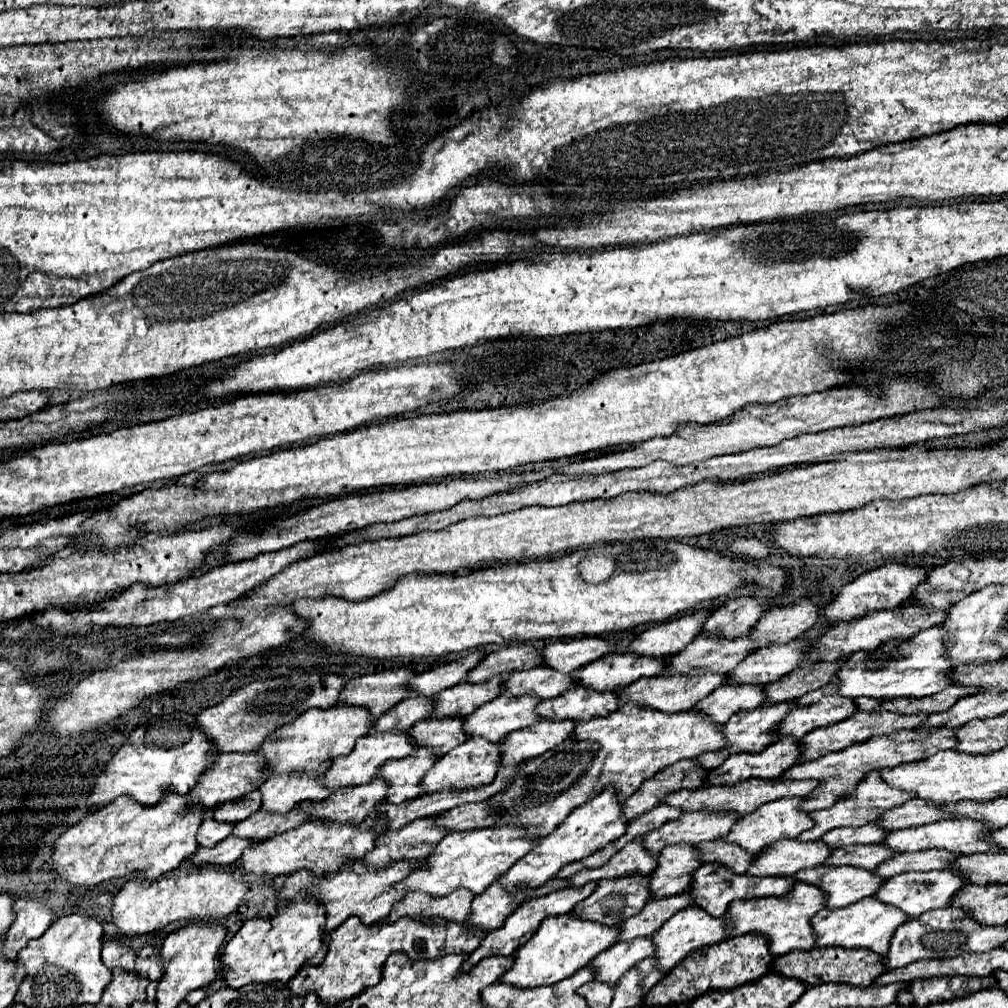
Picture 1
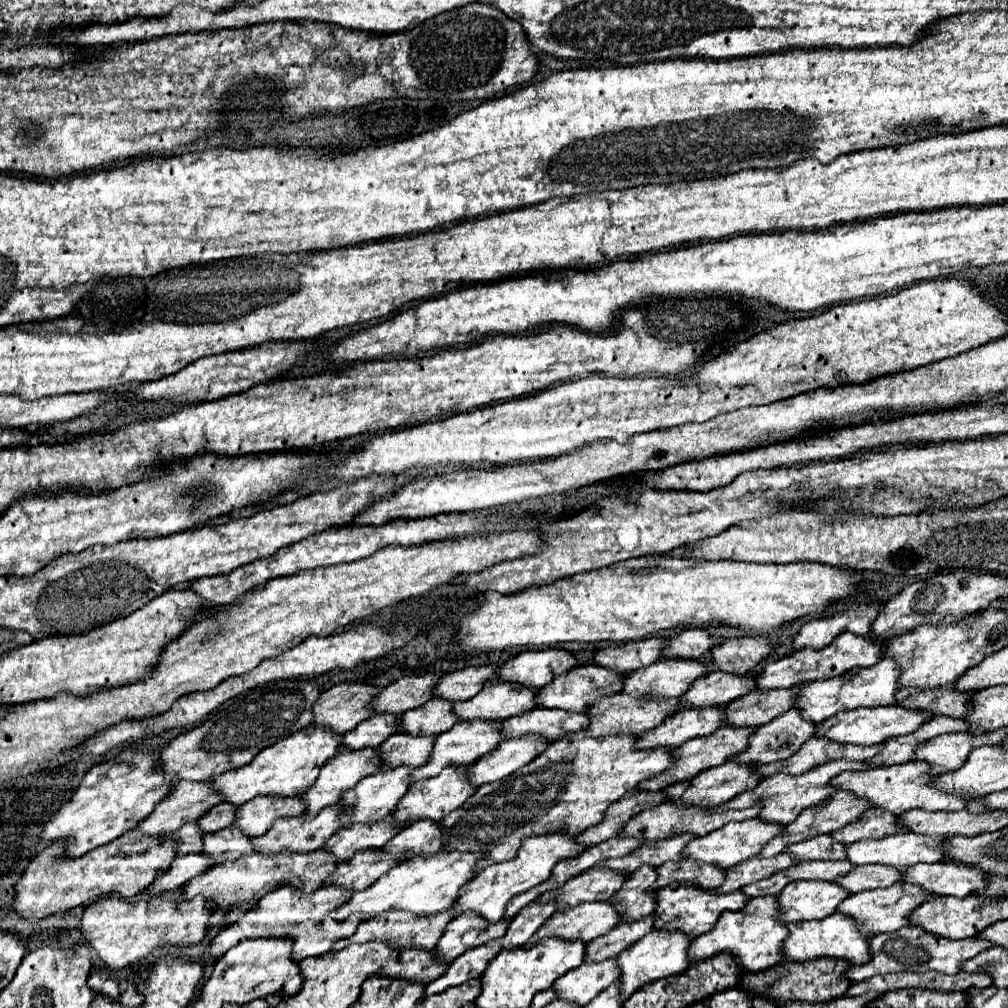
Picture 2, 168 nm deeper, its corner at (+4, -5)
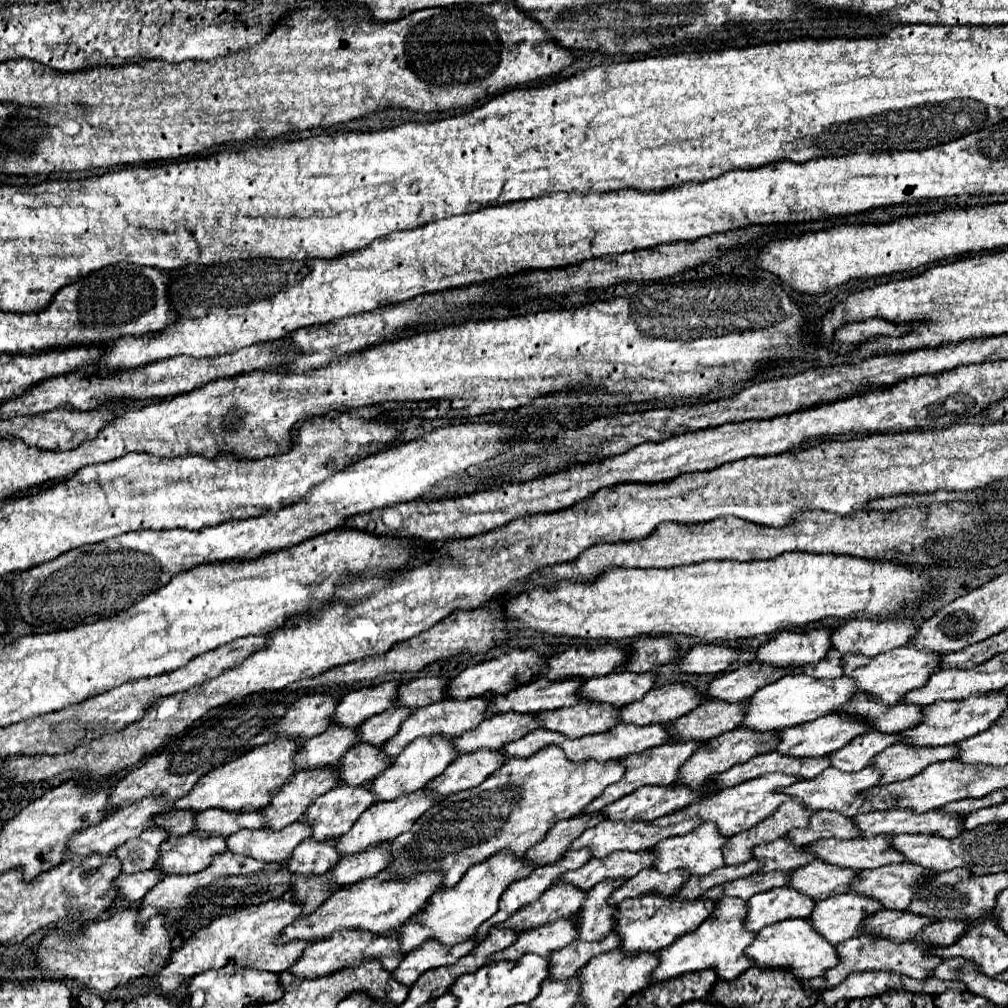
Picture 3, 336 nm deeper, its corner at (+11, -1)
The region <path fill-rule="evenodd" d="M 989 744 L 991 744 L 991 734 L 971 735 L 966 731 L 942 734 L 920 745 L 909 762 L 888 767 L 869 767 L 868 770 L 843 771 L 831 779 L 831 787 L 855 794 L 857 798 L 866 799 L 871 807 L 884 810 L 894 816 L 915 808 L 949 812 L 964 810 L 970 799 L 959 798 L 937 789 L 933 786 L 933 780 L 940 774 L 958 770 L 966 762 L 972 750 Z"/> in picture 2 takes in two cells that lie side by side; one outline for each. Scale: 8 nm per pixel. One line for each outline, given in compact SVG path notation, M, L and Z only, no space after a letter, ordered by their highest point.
M966 731L942 734L920 745L911 761L925 762L930 766L930 773L937 777L958 770L972 750L989 744L991 734L971 735Z
M909 761L888 767L869 767L868 770L843 771L831 779L831 787L855 794L857 798L868 800L871 807L884 810L894 816L907 810L923 808L930 811L956 812L966 809L970 799L959 798L933 786L936 776L930 773L925 762Z

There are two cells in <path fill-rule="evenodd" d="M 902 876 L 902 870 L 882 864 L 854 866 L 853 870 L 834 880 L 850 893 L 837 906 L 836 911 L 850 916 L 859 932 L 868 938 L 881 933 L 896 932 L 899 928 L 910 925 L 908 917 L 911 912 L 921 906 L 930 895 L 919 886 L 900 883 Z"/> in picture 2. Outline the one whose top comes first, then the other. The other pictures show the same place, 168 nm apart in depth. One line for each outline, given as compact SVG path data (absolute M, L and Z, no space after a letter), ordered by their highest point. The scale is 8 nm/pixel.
M866 864L854 866L853 870L843 874L834 880L836 884L844 887L850 894L858 894L864 890L887 888L896 882L900 882L903 876L902 870L882 864Z
M896 882L887 888L876 888L874 890L864 890L858 894L849 894L847 898L837 906L836 911L850 916L852 921L858 926L859 932L870 938L881 933L896 932L899 928L910 925L908 917L911 912L921 906L924 900L930 897L927 892L919 886Z

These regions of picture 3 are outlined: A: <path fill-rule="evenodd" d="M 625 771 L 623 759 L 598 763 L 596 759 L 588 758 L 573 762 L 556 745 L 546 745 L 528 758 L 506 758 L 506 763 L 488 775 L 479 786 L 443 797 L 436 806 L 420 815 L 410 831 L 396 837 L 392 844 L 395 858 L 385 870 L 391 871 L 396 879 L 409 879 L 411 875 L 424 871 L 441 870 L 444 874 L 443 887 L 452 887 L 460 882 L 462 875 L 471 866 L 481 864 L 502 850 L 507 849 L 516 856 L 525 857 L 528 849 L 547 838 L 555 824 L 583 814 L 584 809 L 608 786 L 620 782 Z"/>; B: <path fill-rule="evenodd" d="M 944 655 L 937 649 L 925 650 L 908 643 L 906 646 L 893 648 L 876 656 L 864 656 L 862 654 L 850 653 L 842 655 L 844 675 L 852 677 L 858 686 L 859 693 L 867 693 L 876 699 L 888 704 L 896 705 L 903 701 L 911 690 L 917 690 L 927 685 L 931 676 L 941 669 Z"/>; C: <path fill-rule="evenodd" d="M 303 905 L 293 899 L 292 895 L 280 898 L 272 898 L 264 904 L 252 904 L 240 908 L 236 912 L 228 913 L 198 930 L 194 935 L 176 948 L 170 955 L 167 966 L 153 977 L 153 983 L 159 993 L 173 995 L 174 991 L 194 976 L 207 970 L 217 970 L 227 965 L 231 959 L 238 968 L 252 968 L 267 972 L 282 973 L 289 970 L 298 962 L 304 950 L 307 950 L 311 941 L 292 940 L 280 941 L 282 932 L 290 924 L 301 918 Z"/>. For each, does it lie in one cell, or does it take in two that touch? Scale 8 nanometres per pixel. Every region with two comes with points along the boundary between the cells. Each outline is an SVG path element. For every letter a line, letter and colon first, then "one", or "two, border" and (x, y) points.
A: one
B: one
C: one

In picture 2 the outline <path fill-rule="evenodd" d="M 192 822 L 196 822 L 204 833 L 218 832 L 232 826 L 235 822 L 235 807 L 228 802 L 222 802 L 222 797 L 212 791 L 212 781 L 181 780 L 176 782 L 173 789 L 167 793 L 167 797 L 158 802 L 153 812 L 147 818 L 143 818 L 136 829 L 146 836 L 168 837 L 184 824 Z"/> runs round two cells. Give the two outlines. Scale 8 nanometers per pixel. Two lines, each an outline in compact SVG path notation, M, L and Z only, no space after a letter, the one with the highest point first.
M181 780L173 785L173 789L167 793L167 797L158 802L153 812L139 822L136 829L146 836L168 837L184 824L199 820L200 815L209 811L213 806L220 804L221 801L222 797L215 791L212 791L212 781L195 782Z
M222 801L200 815L199 820L196 821L199 829L204 833L218 832L232 826L233 822L235 822L235 807Z

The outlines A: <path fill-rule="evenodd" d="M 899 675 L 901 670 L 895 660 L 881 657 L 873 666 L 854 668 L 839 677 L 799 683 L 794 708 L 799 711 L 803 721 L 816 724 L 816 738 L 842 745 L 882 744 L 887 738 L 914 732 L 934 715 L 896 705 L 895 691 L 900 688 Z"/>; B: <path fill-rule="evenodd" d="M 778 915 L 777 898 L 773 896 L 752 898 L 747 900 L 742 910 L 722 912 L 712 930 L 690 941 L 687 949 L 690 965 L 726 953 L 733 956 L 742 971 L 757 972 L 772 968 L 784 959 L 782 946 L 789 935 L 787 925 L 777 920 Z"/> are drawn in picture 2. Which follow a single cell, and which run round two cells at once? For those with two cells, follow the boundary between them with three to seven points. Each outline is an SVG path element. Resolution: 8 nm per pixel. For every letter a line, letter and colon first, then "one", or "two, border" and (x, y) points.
A: two, border (895, 705), (876, 705), (874, 707), (845, 709), (816, 724)
B: one

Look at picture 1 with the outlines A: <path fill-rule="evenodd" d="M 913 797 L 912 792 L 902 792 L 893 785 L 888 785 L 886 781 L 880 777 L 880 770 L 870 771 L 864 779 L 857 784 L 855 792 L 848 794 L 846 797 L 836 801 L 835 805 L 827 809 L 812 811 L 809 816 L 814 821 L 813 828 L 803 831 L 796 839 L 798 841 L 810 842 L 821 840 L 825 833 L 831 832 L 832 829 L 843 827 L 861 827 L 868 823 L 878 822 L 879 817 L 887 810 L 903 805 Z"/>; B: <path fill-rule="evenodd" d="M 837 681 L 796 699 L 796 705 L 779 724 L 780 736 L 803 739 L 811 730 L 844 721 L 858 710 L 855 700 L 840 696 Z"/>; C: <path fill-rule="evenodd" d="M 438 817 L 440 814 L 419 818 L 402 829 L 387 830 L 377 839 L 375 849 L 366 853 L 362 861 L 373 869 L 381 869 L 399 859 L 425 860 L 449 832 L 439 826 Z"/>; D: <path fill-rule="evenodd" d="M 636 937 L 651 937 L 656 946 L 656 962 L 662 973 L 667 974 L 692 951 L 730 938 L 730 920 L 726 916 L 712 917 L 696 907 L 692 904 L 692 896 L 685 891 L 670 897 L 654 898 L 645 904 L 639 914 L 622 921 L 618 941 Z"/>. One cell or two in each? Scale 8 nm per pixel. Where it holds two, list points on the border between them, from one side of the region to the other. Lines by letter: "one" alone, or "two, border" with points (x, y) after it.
A: one
B: one
C: one
D: two, border (692, 904), (677, 910), (650, 936)

